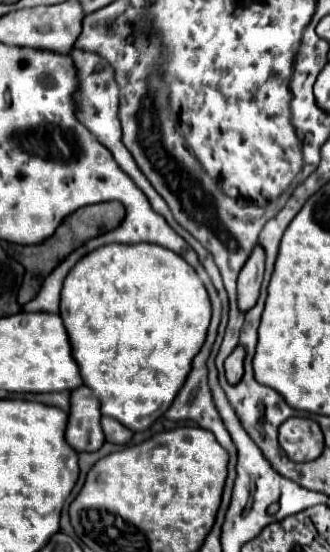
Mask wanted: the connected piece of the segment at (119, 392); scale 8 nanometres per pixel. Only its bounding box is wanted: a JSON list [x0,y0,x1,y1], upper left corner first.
[59,243,211,431]

